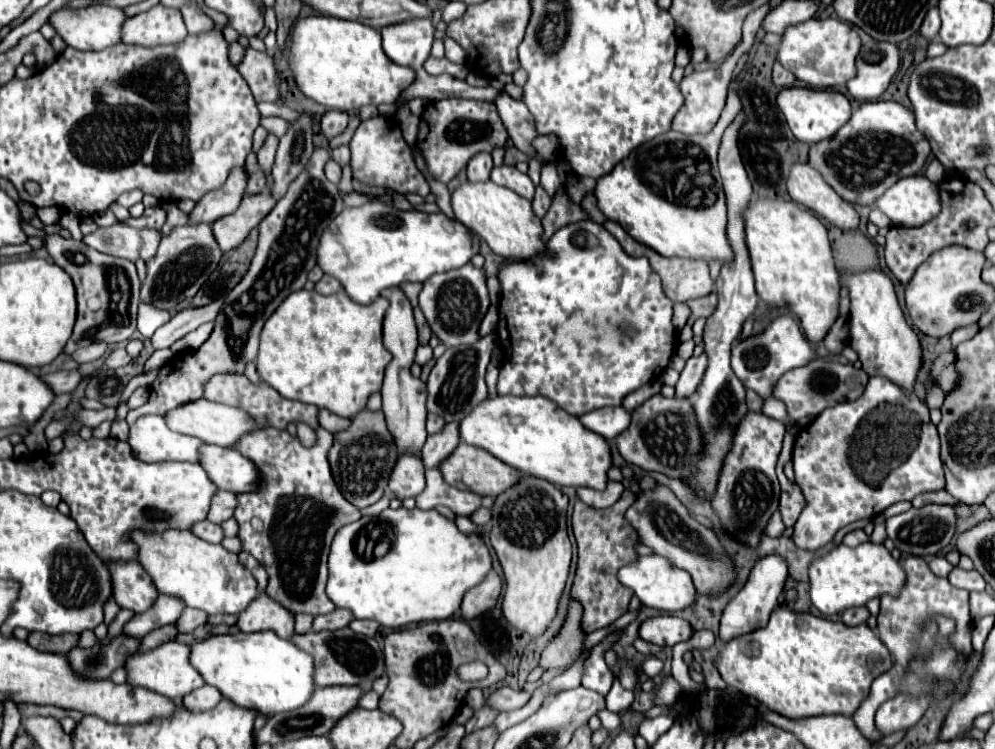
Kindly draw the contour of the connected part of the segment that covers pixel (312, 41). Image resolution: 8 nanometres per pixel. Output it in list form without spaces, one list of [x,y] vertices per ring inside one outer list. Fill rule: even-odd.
[[[324,14],[298,18],[292,28],[288,54],[290,70],[300,92],[330,110],[356,112],[366,104],[390,104],[414,82],[412,68],[402,68],[384,54],[380,30],[360,22],[346,22]]]

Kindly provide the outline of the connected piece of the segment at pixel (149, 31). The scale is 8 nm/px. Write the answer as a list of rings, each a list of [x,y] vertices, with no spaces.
[[[162,4],[128,18],[122,26],[122,42],[140,46],[178,44],[186,38],[186,26],[178,8],[164,8]]]

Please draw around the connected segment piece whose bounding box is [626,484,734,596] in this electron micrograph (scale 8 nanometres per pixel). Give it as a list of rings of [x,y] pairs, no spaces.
[[[656,484],[650,490],[640,490],[634,504],[626,510],[626,520],[638,532],[638,538],[644,546],[648,546],[654,554],[668,558],[674,566],[686,570],[700,594],[718,596],[732,582],[734,568],[722,554],[722,546],[716,534],[702,526],[668,486]]]

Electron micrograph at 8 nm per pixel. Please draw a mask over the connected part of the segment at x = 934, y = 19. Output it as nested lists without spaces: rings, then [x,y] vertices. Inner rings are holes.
[[[932,8],[920,28],[920,34],[928,40],[928,42],[936,42],[938,40],[938,32],[940,32],[940,16],[938,16],[938,8]]]

